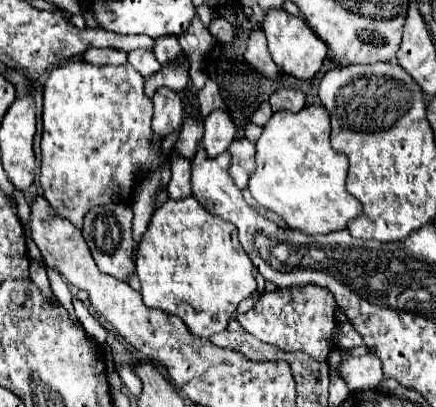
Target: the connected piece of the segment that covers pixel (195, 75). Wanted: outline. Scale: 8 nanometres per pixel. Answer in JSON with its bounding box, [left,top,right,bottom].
[177,18,215,95]

